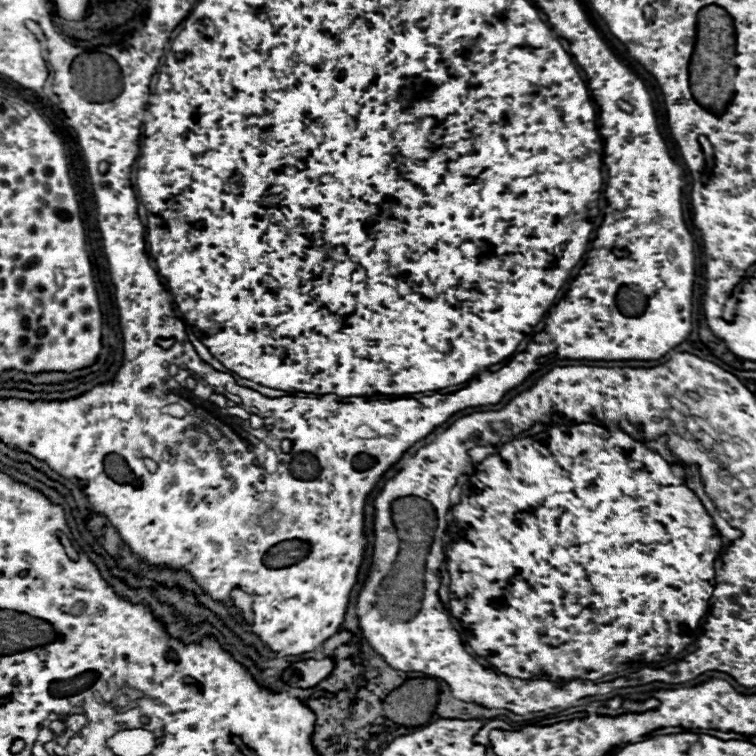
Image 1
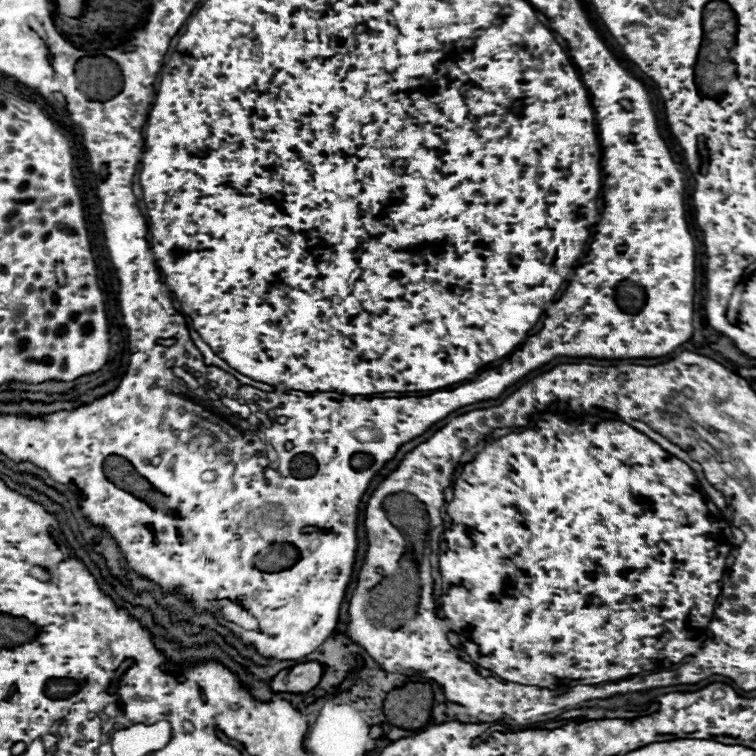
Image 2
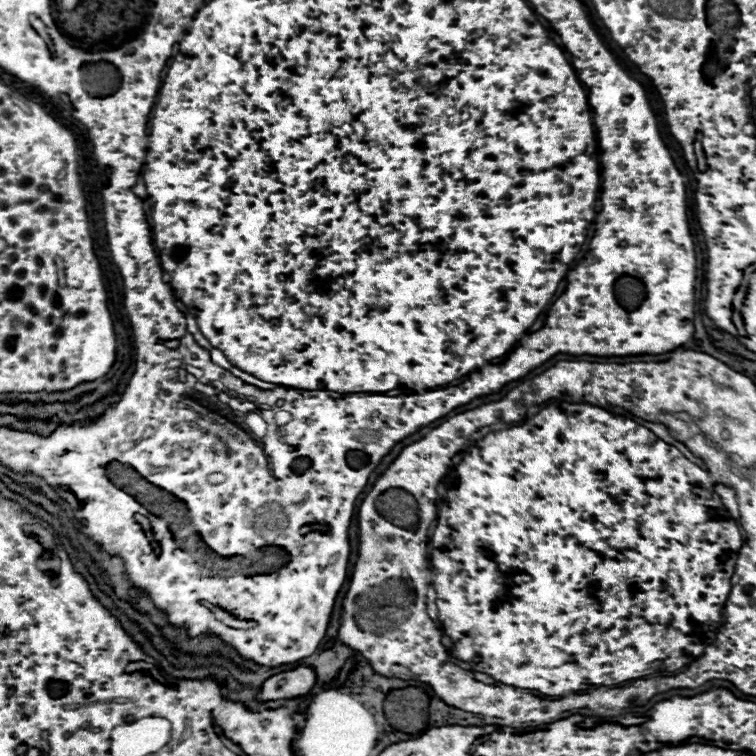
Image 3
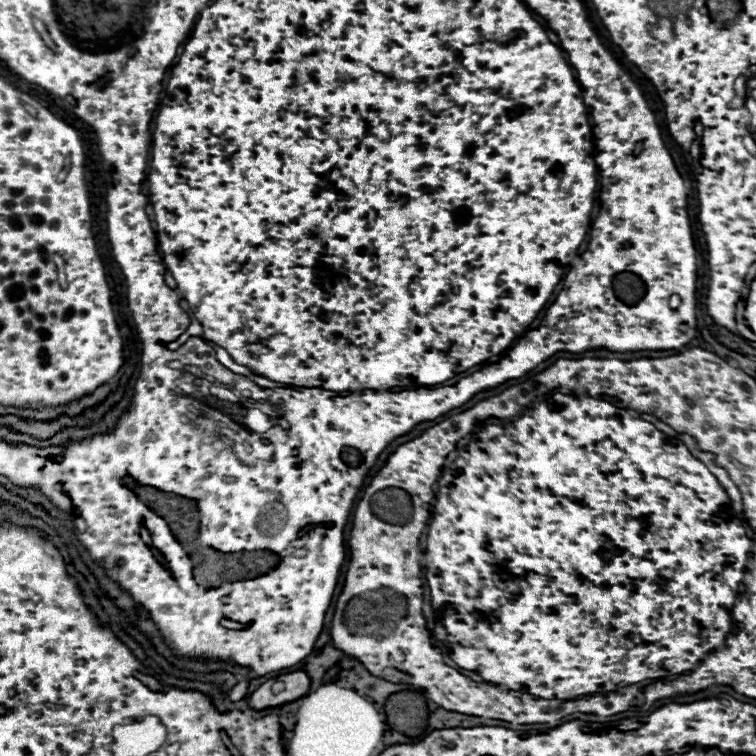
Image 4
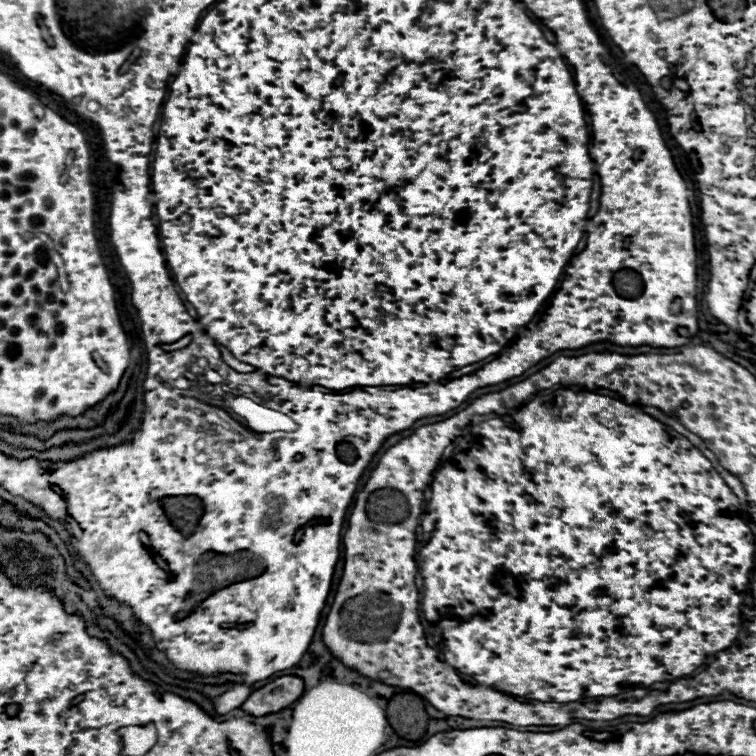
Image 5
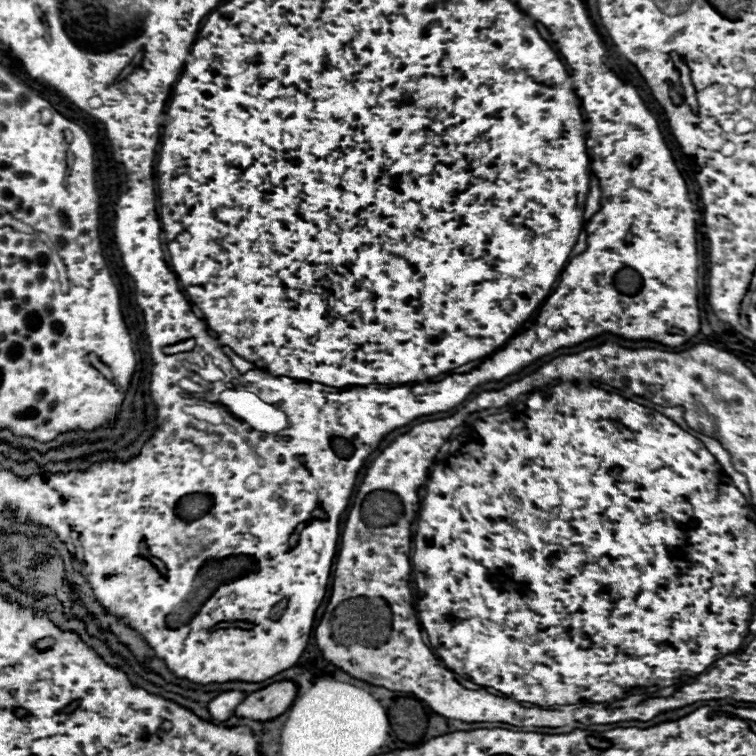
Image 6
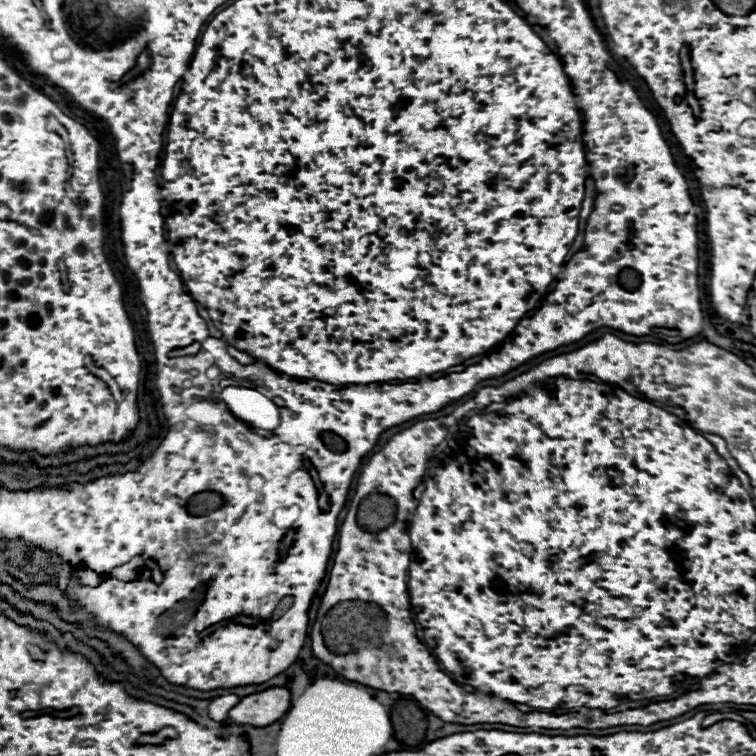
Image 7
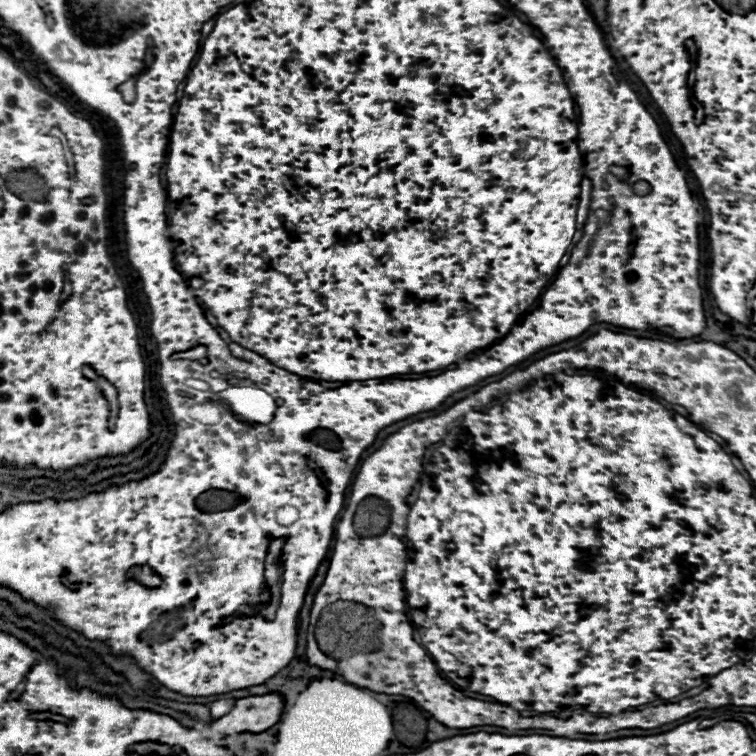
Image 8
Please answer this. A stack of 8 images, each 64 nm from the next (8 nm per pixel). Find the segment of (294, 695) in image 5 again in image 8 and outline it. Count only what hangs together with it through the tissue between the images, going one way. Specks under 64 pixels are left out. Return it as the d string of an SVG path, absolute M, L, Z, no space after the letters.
M278 692L248 696L236 700L236 706L222 716L220 720L212 720L210 728L218 736L238 734L238 732L264 732L274 726L284 712L284 698Z

